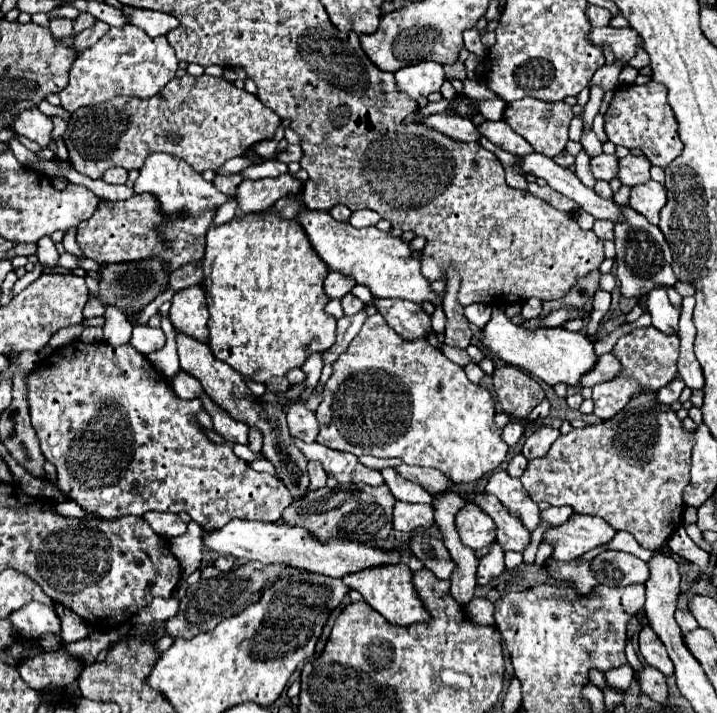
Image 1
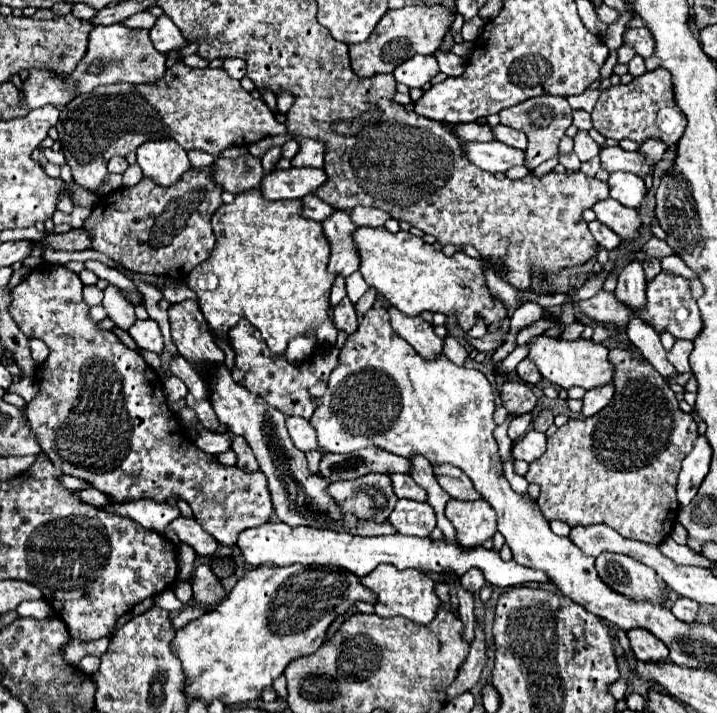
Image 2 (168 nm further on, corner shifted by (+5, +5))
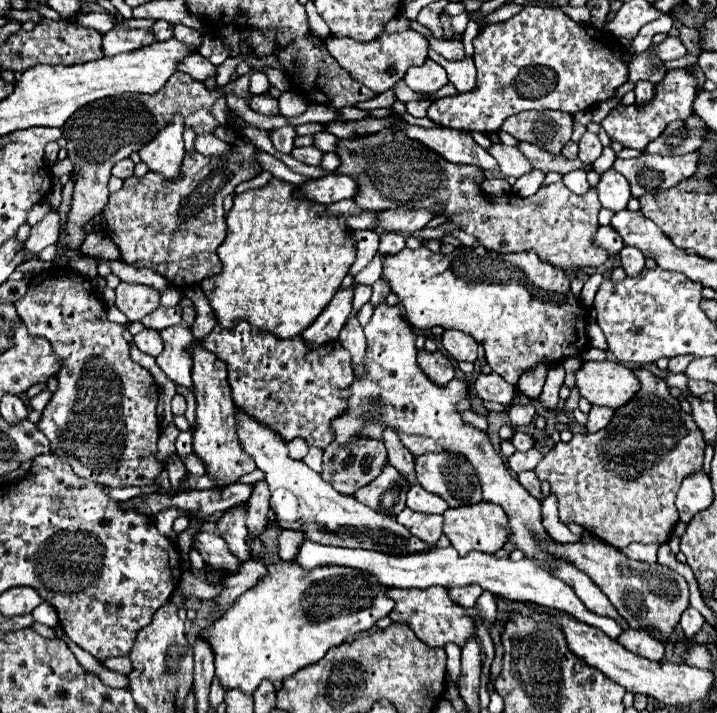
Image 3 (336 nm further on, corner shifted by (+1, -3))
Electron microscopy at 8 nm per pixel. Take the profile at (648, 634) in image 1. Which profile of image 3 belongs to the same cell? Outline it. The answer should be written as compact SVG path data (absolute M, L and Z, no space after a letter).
M627 630L619 636L619 644L625 646L629 652L635 652L643 658L661 662L665 656L665 646L655 640L653 636L649 636L647 632L639 632L639 630Z

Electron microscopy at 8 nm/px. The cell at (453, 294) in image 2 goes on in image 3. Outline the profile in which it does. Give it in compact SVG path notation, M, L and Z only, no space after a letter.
M425 246L417 250L403 248L397 254L383 256L383 278L391 292L397 294L405 318L415 330L441 326L473 336L483 344L487 364L493 372L501 374L511 384L541 360L559 362L567 356L577 356L587 348L587 310L581 306L579 298L571 294L569 276L561 268L541 262L533 250L521 254L497 254L483 246L467 246L457 248L451 254L433 254Z

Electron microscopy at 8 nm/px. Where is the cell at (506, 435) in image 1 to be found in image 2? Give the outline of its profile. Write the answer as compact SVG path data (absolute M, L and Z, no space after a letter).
M521 414L521 416L513 418L513 420L511 420L511 424L509 424L509 438L511 438L513 442L515 442L515 440L519 440L519 438L527 432L527 428L529 428L531 420L533 420L533 416L531 416L531 414Z

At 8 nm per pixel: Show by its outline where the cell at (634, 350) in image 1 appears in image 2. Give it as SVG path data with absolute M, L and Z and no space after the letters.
M613 386L587 390L585 396L583 396L583 410L581 410L581 414L587 416L587 418L593 416L593 414L597 414L599 410L603 410L609 404L611 396L613 396Z

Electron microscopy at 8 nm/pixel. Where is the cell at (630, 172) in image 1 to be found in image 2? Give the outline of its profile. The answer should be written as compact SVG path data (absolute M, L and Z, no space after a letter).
M645 140L639 150L645 152L645 156L649 156L649 160L659 162L663 158L663 154L667 152L667 144L661 140Z

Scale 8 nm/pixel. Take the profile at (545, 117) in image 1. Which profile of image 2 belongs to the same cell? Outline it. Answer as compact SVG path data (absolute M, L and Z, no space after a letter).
M539 96L539 98L529 98L527 102L521 102L521 104L515 104L511 108L501 110L499 118L501 118L503 126L517 128L517 130L523 130L527 134L529 146L525 150L525 166L529 170L535 170L539 164L543 164L545 160L549 160L551 156L557 154L559 140L565 136L565 130L573 122L573 110L571 110L571 106L567 104L565 98Z

